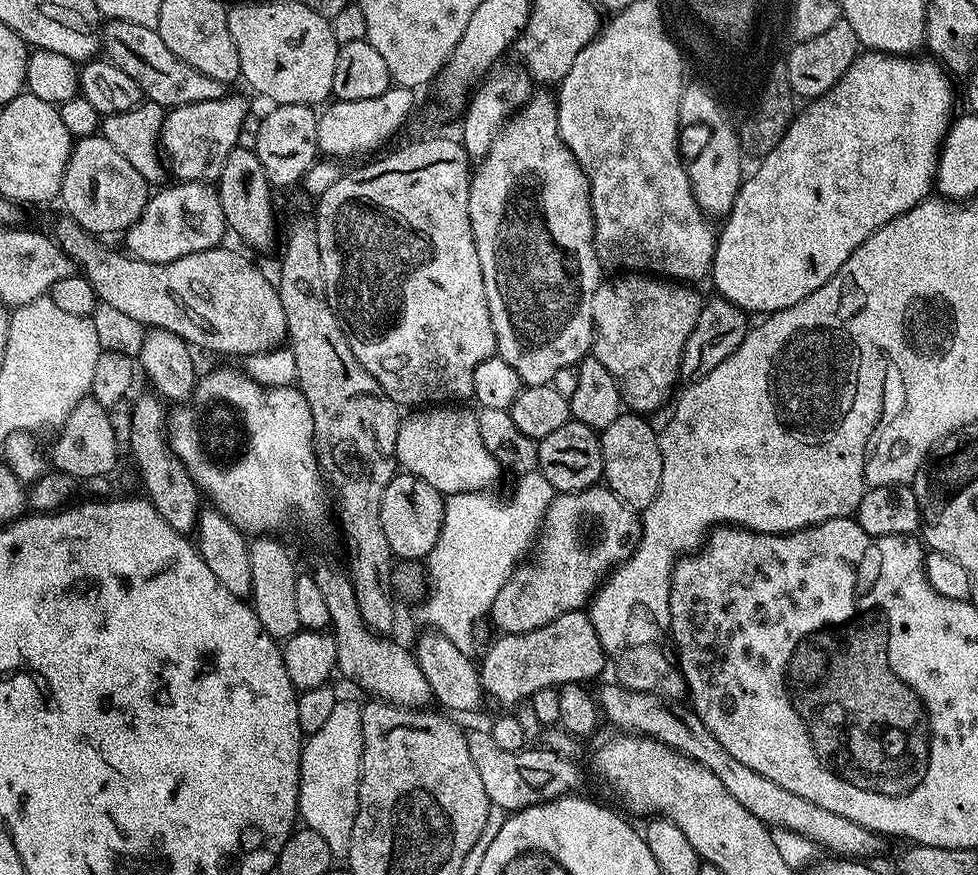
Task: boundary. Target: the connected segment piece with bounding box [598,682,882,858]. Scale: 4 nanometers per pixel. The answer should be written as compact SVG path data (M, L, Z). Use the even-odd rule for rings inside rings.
M613 682L613 684L601 686L600 692L598 691L598 707L603 719L605 721L609 720L612 724L617 724L620 727L617 729L620 729L623 733L649 736L690 758L694 758L696 762L702 762L706 766L706 770L710 770L710 774L718 777L718 782L722 782L722 786L726 786L726 790L730 790L730 794L734 794L734 798L738 798L738 802L742 802L742 806L746 806L746 810L750 810L750 814L754 814L765 824L777 826L782 830L801 833L822 848L823 846L830 848L834 851L831 853L834 854L862 858L865 857L863 856L865 853L872 854L879 850L880 840L882 840L881 833L872 832L866 826L843 817L842 814L836 814L834 810L828 810L826 806L820 806L798 794L794 794L790 790L786 790L786 786L778 786L778 782L770 782L770 778L758 774L758 770L750 770L750 766L738 762L738 758L734 758L734 754L727 752L726 746L722 746L722 742L718 742L718 738L714 738L714 734L710 734L710 730L706 730L706 726L702 726L702 718L698 718L698 714L693 712L687 703L671 704L670 701L663 700L655 690L633 692L625 684Z

